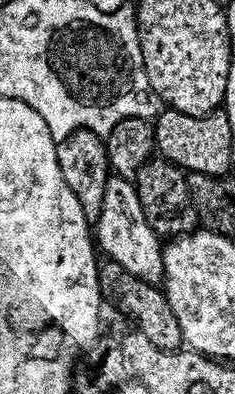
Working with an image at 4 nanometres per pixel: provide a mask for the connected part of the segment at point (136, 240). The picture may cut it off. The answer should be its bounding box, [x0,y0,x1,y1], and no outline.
[96,179,163,285]

